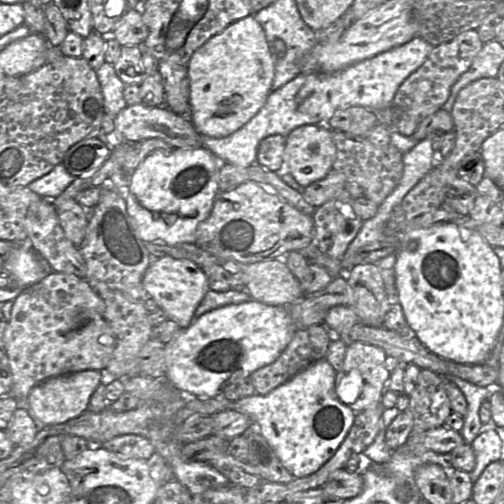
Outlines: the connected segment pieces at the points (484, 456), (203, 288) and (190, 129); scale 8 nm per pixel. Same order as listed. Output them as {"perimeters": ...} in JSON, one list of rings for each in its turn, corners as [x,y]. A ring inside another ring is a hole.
{"perimeters":[[[[485,430],[473,440],[471,446],[476,464],[469,475],[474,483],[490,463],[500,460],[503,455],[503,442],[495,430]]],[[[162,256],[154,259],[145,271],[142,284],[148,297],[153,298],[181,329],[186,329],[194,321],[194,313],[209,290],[202,268],[188,259],[176,259]]],[[[142,103],[126,106],[114,118],[114,125],[126,140],[125,142],[137,142],[150,138],[158,138],[165,141],[172,148],[200,148],[202,142],[189,119],[178,115],[166,106],[149,107]]]]}

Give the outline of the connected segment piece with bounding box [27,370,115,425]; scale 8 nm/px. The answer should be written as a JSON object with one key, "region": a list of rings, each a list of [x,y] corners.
{"region":[[[83,370],[49,378],[32,388],[28,404],[34,415],[44,424],[60,424],[80,416],[88,410],[90,398],[102,383],[109,384],[115,377],[99,370]]]}

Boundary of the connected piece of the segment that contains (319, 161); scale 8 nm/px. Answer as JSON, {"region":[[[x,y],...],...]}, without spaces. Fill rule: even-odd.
{"region":[[[303,125],[286,136],[283,165],[279,170],[286,169],[304,188],[312,182],[324,178],[332,169],[335,159],[336,146],[331,129],[327,125]]]}

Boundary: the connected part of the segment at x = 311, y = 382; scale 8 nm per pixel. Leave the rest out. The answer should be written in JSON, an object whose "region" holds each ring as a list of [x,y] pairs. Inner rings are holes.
{"region":[[[326,358],[318,360],[303,369],[266,395],[255,393],[251,396],[242,396],[232,405],[232,409],[247,415],[258,426],[261,434],[267,440],[282,465],[294,478],[302,478],[315,473],[335,454],[349,432],[356,415],[337,396],[336,371]]]}

